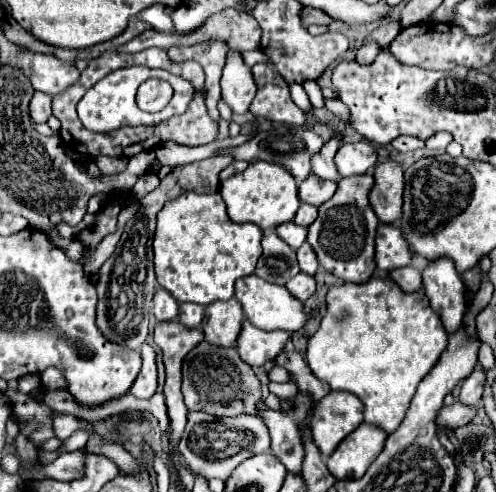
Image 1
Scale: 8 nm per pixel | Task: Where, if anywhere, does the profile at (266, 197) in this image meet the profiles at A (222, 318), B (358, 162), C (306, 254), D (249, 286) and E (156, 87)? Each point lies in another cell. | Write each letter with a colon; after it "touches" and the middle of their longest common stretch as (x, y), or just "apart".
A: apart
B: apart
C: apart
D: apart
E: apart

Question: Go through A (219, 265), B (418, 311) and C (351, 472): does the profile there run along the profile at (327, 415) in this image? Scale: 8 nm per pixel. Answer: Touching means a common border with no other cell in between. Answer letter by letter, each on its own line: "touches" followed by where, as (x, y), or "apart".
A: apart
B: touches (355, 396)
C: touches (342, 441)

